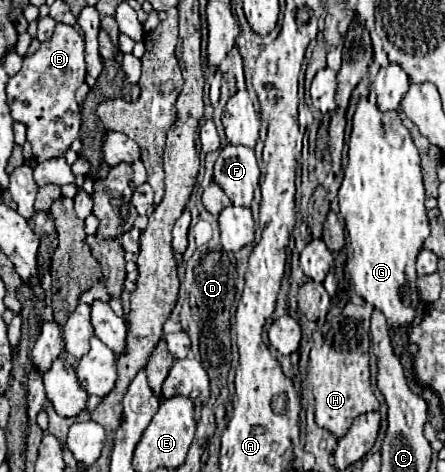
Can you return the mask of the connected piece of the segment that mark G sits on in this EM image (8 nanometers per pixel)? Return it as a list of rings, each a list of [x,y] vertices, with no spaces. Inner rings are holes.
[[[371,95],[357,103],[339,207],[351,235],[353,259],[347,269],[357,295],[379,309],[391,329],[405,331],[421,303],[415,259],[429,237],[425,189],[419,151],[399,113],[379,111]]]

